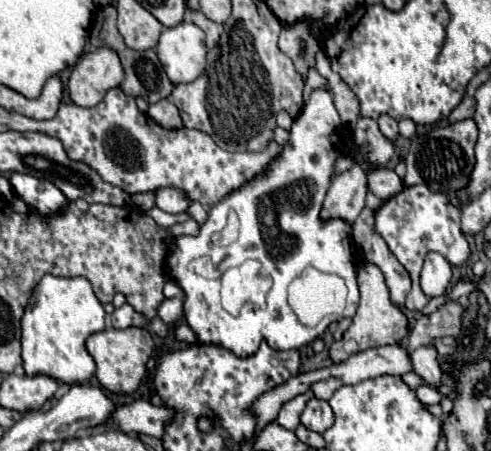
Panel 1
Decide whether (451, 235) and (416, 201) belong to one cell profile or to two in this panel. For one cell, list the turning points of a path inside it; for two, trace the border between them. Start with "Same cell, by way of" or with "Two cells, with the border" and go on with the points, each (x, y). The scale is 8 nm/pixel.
Same cell, by way of (449, 236), (441, 220), (428, 207)

